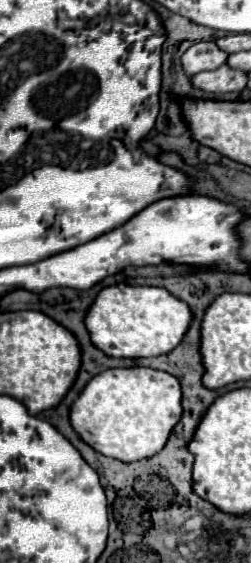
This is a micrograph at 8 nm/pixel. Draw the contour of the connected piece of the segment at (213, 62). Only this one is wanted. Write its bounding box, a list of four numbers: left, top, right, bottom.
[182,42,228,76]

